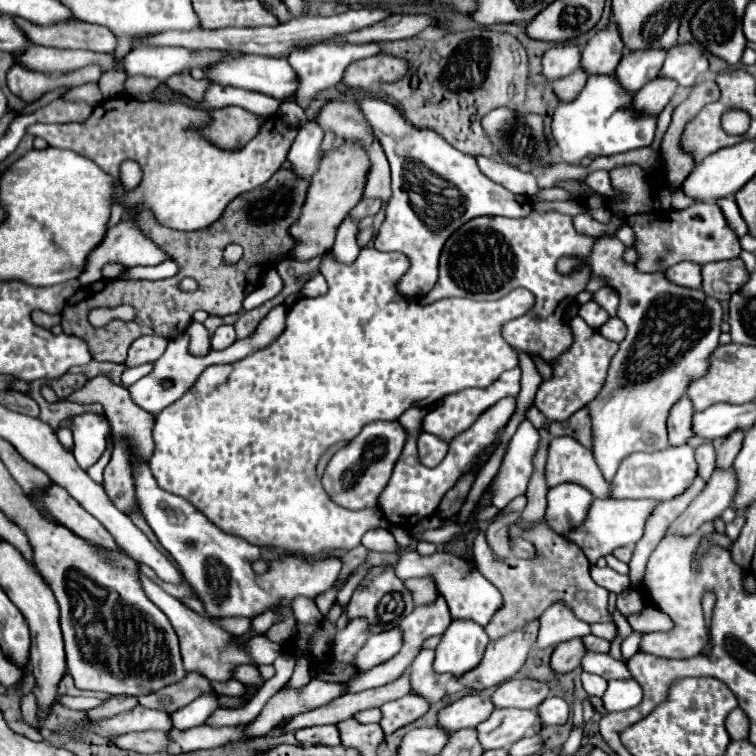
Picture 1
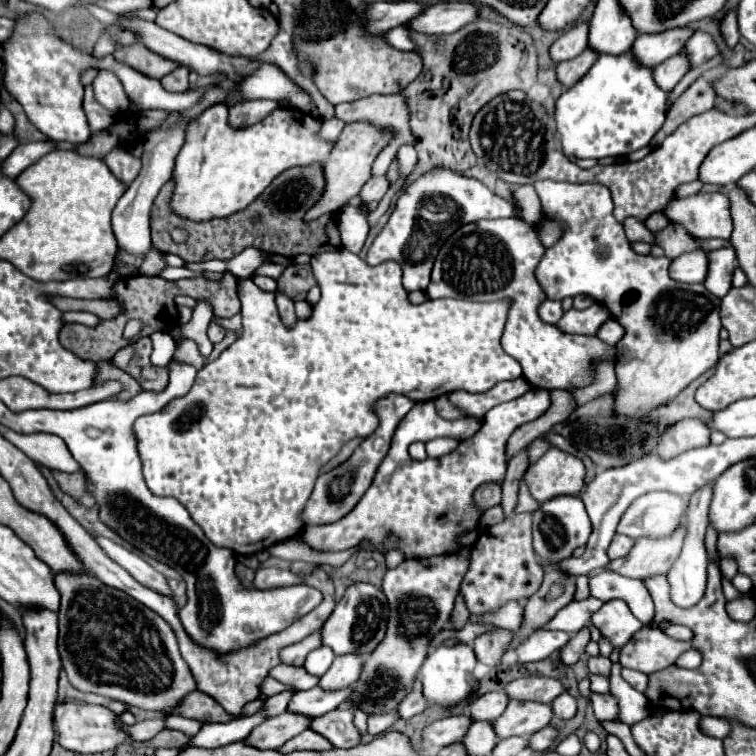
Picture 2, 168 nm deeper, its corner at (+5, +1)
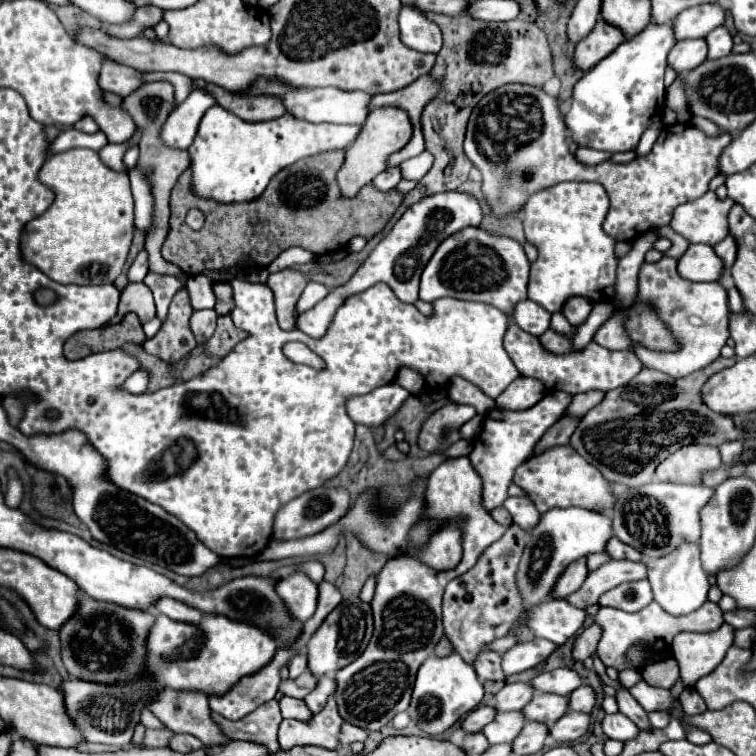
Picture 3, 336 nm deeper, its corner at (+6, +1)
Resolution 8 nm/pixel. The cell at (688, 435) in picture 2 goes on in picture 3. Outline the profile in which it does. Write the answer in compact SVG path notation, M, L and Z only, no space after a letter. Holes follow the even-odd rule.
M694 443L668 455L668 459L656 467L656 479L670 483L698 483L700 471L716 469L720 463L716 447Z

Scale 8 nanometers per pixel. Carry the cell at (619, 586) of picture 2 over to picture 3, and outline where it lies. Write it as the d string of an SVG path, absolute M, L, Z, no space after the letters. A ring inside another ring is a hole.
M648 579L622 583L616 589L610 589L604 595L600 595L600 605L622 609L626 613L636 613L644 609L650 601L652 601L652 587Z

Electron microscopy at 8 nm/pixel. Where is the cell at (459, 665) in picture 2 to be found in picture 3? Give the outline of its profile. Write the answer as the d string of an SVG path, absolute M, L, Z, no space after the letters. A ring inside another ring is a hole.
M450 653L446 657L432 655L418 669L408 713L422 731L426 731L428 735L438 735L452 727L460 717L476 709L482 697L484 697L482 681L478 679L470 663L464 663L464 659L460 659L458 653Z

